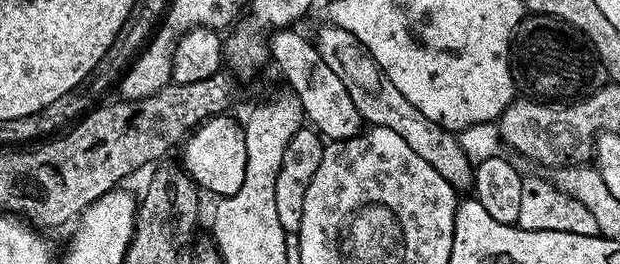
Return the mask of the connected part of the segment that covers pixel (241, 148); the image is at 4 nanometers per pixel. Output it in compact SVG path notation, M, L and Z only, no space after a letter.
M219 115L202 122L186 138L180 161L186 172L193 177L195 185L217 193L219 198L231 197L240 190L240 183L244 183L246 166L245 134L245 128L239 122L237 125L230 115Z

